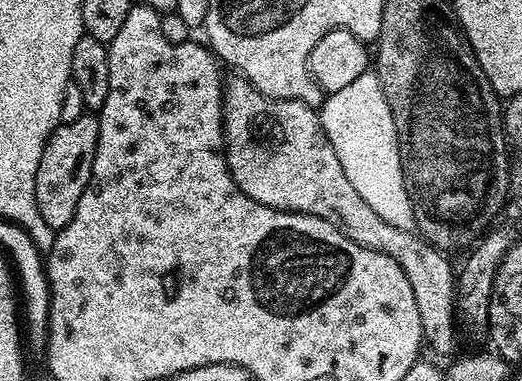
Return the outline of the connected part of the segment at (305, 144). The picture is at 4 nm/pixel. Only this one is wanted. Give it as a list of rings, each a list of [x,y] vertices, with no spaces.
[[[231,73],[228,76],[223,79],[223,154],[227,156],[227,168],[241,193],[261,205],[276,207],[278,211],[297,211],[301,215],[329,221],[329,225],[349,237],[349,241],[393,257],[401,265],[405,277],[409,277],[409,285],[413,285],[413,301],[417,301],[417,313],[421,313],[421,329],[426,346],[431,346],[439,355],[449,354],[458,345],[460,335],[455,310],[457,275],[453,267],[451,271],[451,263],[447,260],[450,258],[415,231],[397,229],[397,225],[381,221],[381,217],[377,217],[377,213],[365,205],[357,189],[353,189],[349,177],[345,177],[345,169],[341,169],[341,161],[337,161],[337,153],[333,153],[333,145],[316,108],[292,99],[268,99],[244,75]]]

